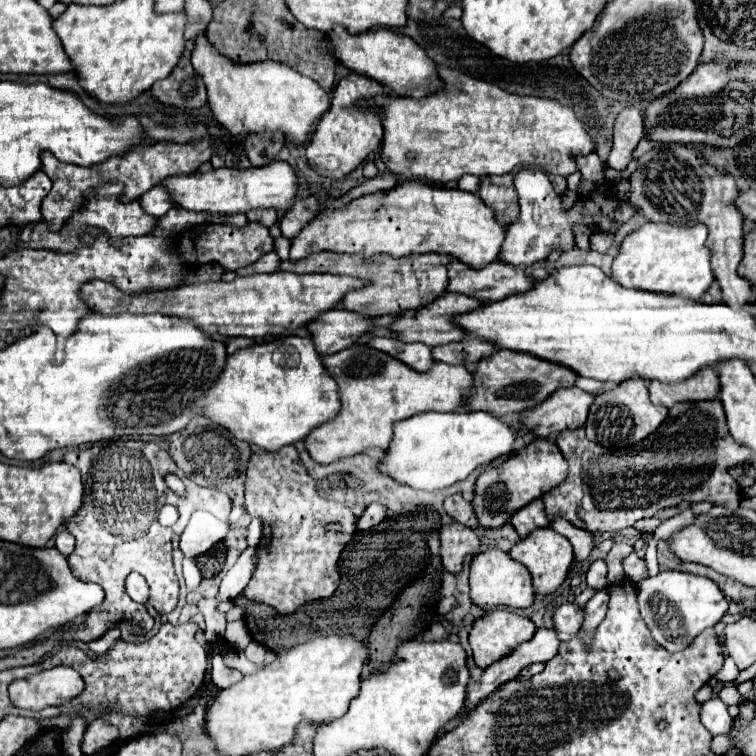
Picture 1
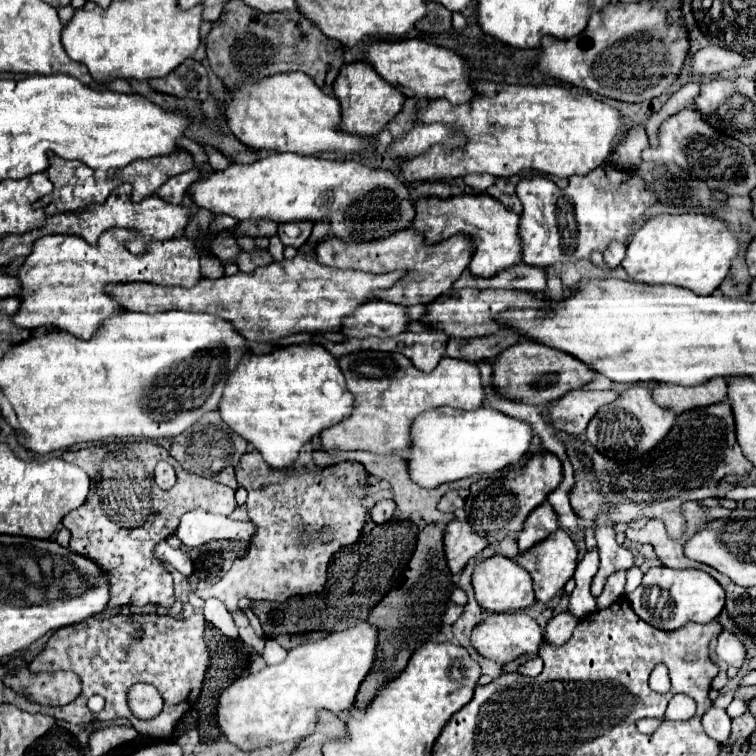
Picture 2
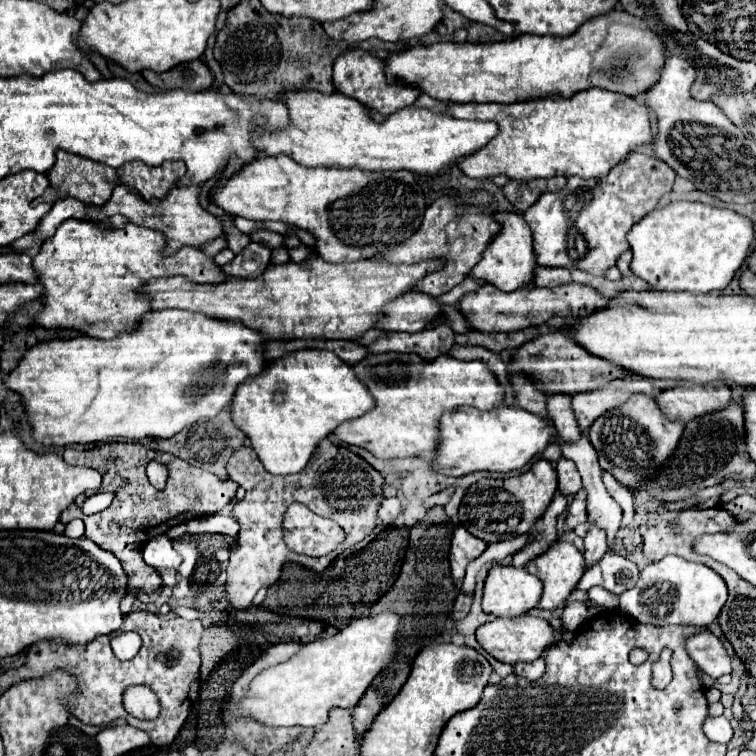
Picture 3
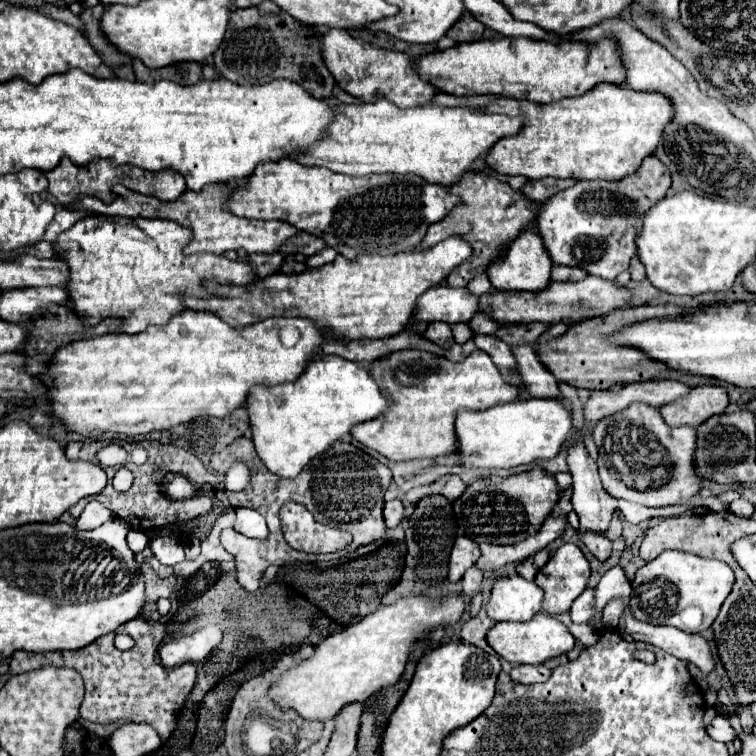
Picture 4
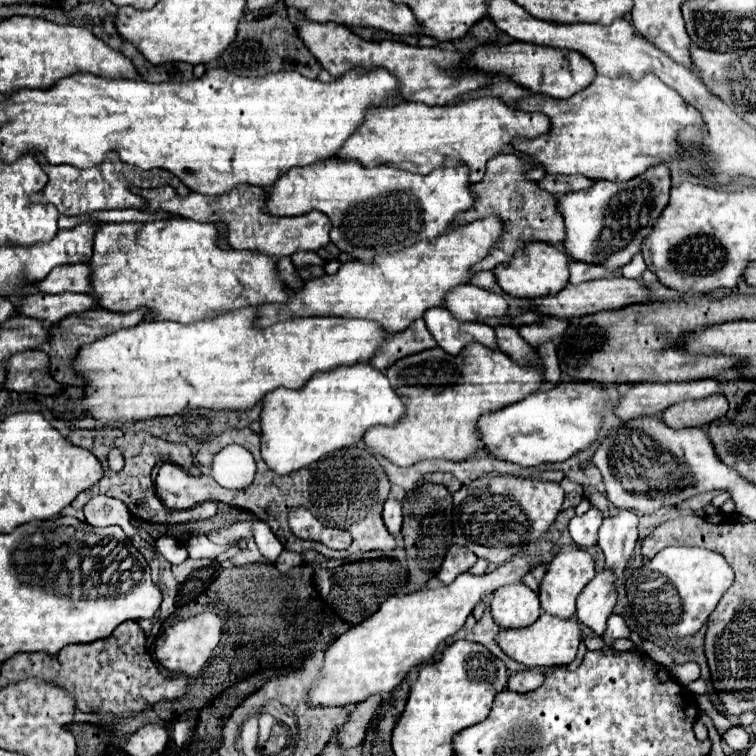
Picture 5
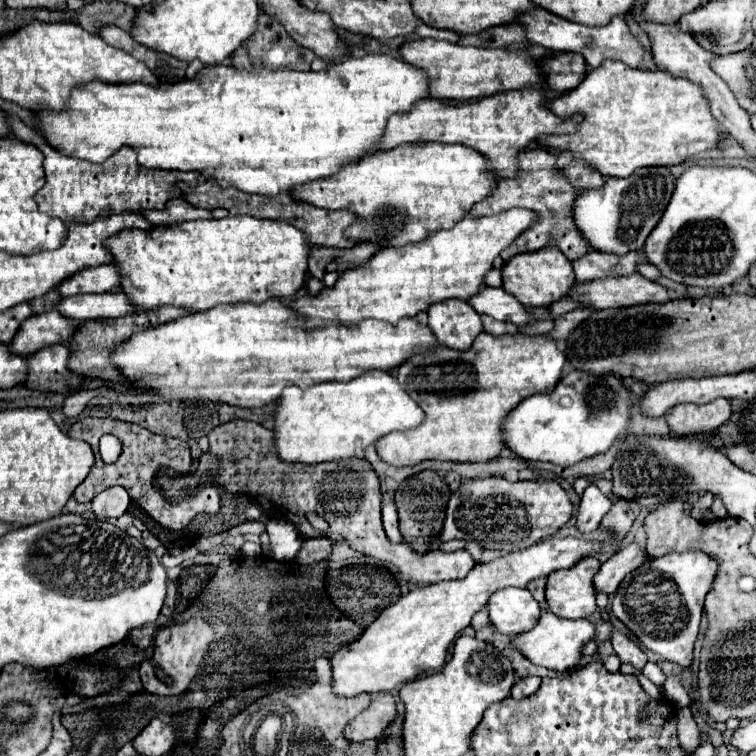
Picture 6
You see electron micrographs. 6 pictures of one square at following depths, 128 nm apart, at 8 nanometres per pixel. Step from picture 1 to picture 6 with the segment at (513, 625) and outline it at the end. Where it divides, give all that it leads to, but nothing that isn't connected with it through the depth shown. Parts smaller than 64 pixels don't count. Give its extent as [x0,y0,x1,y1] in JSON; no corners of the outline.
[512,610,594,674]

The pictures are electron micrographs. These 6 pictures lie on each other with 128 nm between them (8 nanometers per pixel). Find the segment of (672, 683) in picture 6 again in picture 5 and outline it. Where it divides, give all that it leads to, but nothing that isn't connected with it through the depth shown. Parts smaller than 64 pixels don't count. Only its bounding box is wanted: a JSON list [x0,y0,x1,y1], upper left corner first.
[626,546,734,686]

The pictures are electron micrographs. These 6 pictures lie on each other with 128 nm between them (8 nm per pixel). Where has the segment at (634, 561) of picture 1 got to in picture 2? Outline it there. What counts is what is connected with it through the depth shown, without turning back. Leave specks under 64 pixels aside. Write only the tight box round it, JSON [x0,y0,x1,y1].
[592,512,634,596]

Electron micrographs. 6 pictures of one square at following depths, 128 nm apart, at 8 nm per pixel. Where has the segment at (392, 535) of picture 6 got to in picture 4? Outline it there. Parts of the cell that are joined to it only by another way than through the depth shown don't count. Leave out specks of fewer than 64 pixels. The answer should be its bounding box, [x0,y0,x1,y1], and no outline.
[384,498,404,528]

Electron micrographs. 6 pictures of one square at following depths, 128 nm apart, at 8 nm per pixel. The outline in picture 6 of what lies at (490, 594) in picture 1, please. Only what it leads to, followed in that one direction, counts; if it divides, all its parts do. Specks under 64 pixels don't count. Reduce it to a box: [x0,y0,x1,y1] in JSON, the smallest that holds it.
[488,588,540,636]

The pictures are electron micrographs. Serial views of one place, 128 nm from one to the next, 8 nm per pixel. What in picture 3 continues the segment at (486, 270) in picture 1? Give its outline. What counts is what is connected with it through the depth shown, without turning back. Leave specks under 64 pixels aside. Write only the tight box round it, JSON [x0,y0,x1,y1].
[532,266,570,288]

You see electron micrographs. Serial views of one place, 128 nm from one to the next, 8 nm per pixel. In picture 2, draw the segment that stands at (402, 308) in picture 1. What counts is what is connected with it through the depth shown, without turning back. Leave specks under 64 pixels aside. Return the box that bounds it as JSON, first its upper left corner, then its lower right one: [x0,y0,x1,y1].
[316,230,472,306]

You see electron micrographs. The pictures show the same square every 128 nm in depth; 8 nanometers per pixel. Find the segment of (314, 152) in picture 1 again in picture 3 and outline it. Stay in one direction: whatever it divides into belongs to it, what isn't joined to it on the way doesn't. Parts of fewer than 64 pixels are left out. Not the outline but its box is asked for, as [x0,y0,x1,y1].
[334,50,420,116]

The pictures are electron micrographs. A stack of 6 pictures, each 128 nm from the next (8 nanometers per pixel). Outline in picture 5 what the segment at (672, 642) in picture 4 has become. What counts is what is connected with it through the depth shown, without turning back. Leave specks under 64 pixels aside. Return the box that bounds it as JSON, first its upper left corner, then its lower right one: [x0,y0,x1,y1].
[598,510,638,628]

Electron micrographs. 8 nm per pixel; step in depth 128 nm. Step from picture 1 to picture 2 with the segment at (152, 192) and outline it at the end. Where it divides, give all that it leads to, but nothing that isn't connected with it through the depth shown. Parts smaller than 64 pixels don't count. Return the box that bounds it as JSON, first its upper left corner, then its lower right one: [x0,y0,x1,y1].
[158,166,200,204]

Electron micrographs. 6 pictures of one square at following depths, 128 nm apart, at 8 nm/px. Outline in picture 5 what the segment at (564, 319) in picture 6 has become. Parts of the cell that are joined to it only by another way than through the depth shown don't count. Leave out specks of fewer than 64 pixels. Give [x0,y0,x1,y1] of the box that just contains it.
[518,316,568,348]

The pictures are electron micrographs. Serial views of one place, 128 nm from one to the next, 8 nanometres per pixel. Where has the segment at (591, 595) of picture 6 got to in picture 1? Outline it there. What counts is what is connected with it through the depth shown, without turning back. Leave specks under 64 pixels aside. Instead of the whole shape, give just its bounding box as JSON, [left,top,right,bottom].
[510,526,574,594]

